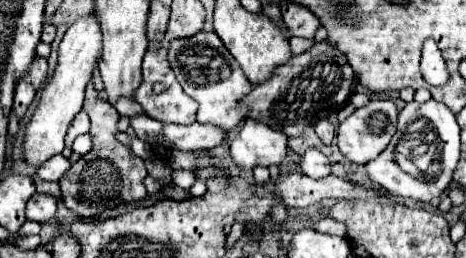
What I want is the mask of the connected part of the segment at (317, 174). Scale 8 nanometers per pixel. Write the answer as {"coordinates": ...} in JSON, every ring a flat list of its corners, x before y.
{"coordinates":[[309,149,305,155,303,155,303,161,301,161,301,171,313,179,321,179,321,177,327,177,329,175,329,161,323,153,319,153,317,149]]}

